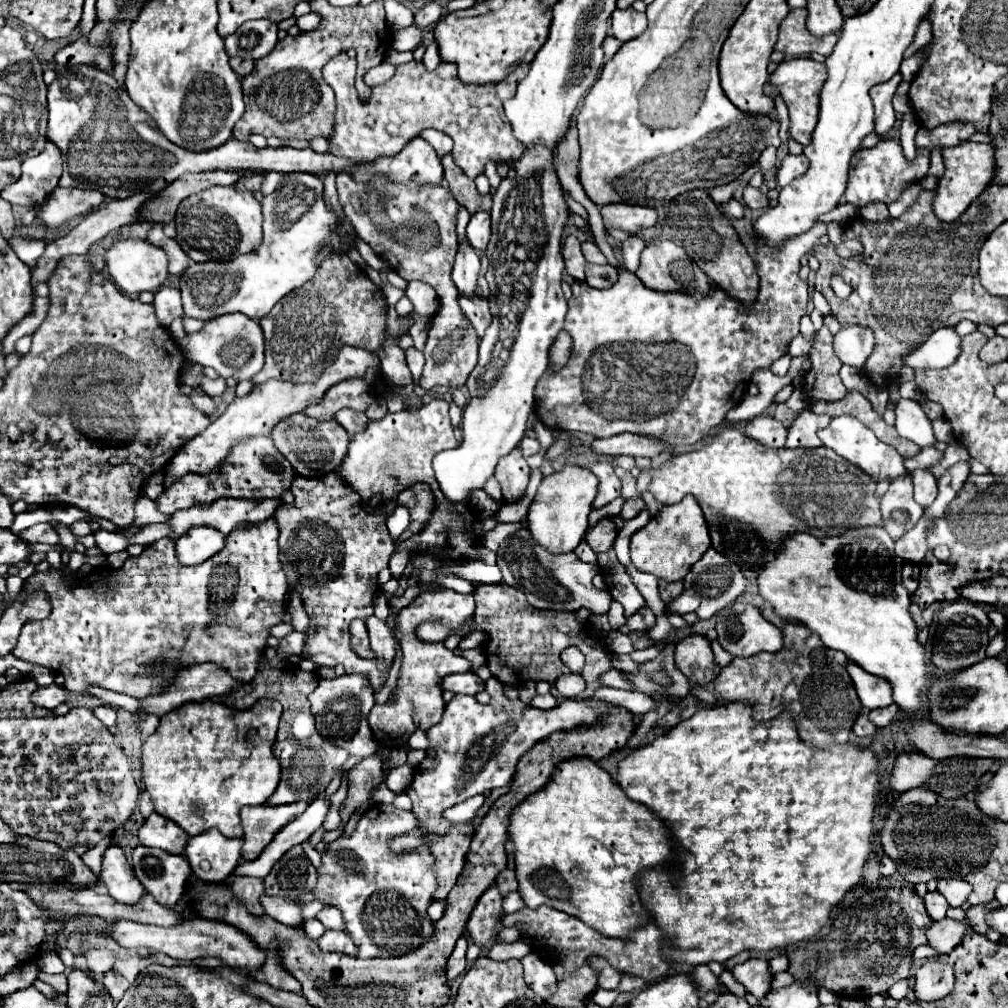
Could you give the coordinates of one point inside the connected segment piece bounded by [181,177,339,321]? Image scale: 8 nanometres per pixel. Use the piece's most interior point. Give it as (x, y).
(296, 230)

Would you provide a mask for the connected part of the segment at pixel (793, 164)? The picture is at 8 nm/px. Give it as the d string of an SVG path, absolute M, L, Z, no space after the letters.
M803 153L801 155L787 155L781 161L781 167L777 171L777 185L779 187L789 185L793 179L805 175L807 169L809 169L809 161L807 161L807 157Z

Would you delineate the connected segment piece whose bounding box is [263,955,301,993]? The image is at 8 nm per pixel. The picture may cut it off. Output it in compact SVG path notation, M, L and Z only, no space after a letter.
M269 955L263 971L267 975L267 981L271 987L281 989L281 991L291 991L291 993L301 993L301 985L297 983L297 979L293 979L283 967L281 963L277 963L277 955Z

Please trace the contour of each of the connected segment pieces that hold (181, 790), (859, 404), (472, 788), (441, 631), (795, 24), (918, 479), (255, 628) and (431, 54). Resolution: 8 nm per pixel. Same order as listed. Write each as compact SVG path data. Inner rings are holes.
M203 699L201 703L187 703L179 709L165 713L159 719L159 727L143 743L143 783L151 795L155 811L147 817L139 829L139 841L147 847L159 847L163 851L183 855L189 835L199 835L211 827L219 829L225 837L243 837L239 811L243 805L263 805L279 783L279 761L273 755L273 743L279 729L281 703L271 699L259 699L251 709L237 711L223 703Z
M851 391L845 399L841 401L835 401L835 403L817 403L813 405L813 411L819 413L819 415L831 415L831 417L837 417L837 415L851 415L851 417L857 417L861 423L865 423L875 435L877 439L885 441L887 445L893 445L897 447L903 455L915 455L919 451L919 447L907 439L901 439L901 435L897 435L895 427L887 425L873 409L871 409L871 403L861 395L861 393L855 393Z
M497 679L487 681L487 693L491 695L491 703L483 705L475 697L455 695L443 713L443 719L427 731L429 747L425 761L417 767L413 783L407 787L407 795L413 801L413 813L421 819L421 829L411 831L409 835L397 837L391 843L391 851L411 851L421 843L423 831L433 831L437 835L431 845L433 855L437 857L437 881L439 887L435 891L435 899L445 899L451 887L455 885L465 855L471 843L473 827L471 823L449 823L441 817L443 809L461 803L473 795L487 795L495 787L507 787L513 781L517 761L535 747L541 739L565 731L571 733L577 727L593 725L609 711L607 701L577 701L565 699L557 707L549 711L533 709L523 701L509 701L503 693L503 685Z
M425 621L421 623L417 629L415 629L415 635L421 639L421 641L445 641L447 635L451 635L451 631L447 631L447 627L439 627L437 623L431 623L431 621Z
M801 7L789 11L789 15L781 21L775 51L783 51L787 57L805 57L809 53L831 55L837 43L837 35L827 35L825 39L809 35L809 31L805 29L805 17L807 11Z
M917 469L917 471L913 471L913 485L915 485L915 501L921 507L929 507L933 503L933 499L937 497L935 477L925 469Z
M269 517L259 525L231 531L225 549L195 567L181 565L175 557L175 541L163 537L145 547L139 557L129 557L123 567L89 573L77 581L67 581L57 567L49 567L45 573L37 571L25 579L15 601L25 603L31 593L43 591L51 601L51 613L47 619L25 623L11 653L23 661L61 673L65 677L65 689L81 695L91 695L89 687L93 685L125 693L133 699L145 699L163 693L183 667L207 661L229 667L237 679L247 683L257 673L271 627L283 623L285 617L285 595L289 587L279 561L277 537L277 523ZM207 581L217 581L215 589L207 589Z
M431 43L423 55L423 65L427 71L433 71L433 69L437 69L439 63L441 63L441 57L437 57L437 45Z

